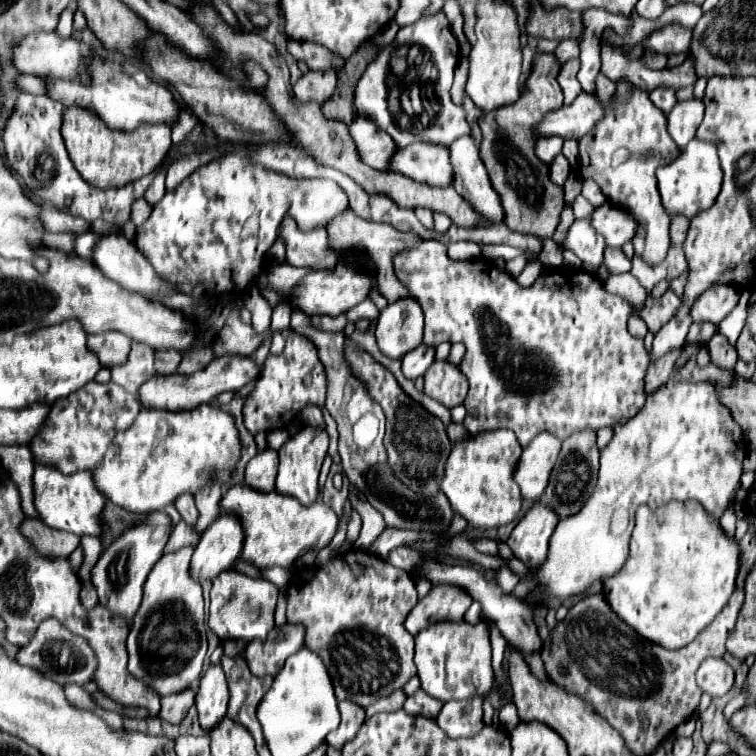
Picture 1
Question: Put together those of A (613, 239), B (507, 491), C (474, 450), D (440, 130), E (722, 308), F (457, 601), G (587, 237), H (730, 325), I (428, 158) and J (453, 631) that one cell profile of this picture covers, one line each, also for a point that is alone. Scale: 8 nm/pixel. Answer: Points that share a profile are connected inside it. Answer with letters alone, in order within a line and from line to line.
A
B C
D
E
F
G
H
I
J

